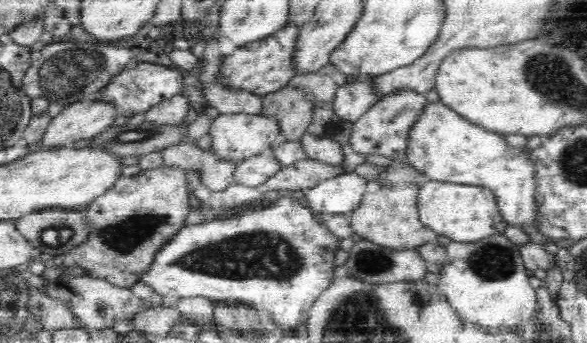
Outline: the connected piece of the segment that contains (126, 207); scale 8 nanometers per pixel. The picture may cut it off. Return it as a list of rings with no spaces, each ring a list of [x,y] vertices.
[[[157,168],[144,170],[134,177],[124,177],[108,193],[94,199],[82,211],[83,223],[89,232],[86,241],[64,253],[63,263],[68,267],[79,266],[85,269],[86,275],[96,279],[107,280],[118,287],[132,288],[140,283],[146,274],[153,270],[157,256],[183,227],[190,215],[190,197],[188,196],[187,172],[174,168]]]

